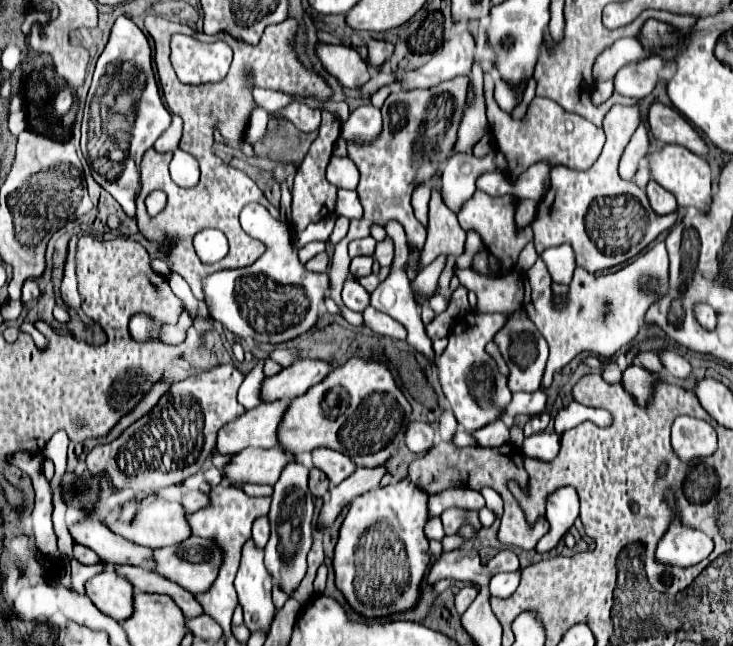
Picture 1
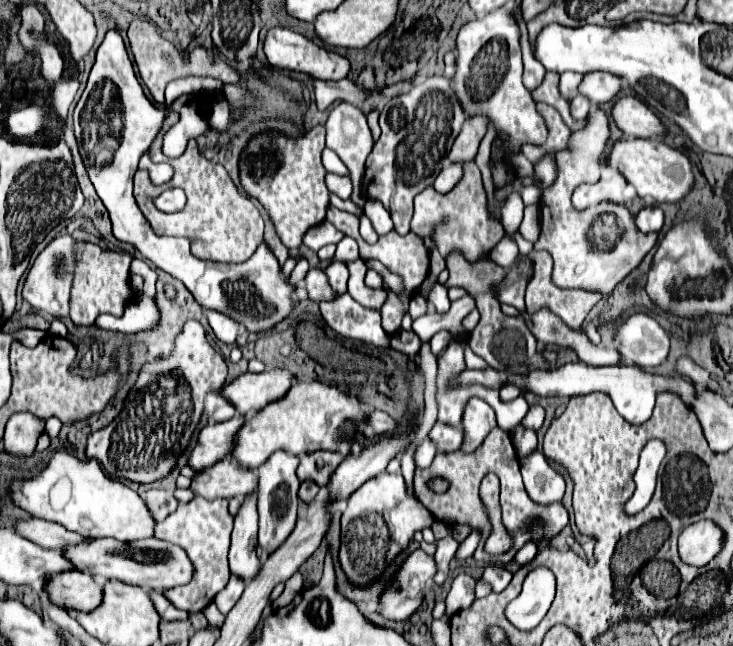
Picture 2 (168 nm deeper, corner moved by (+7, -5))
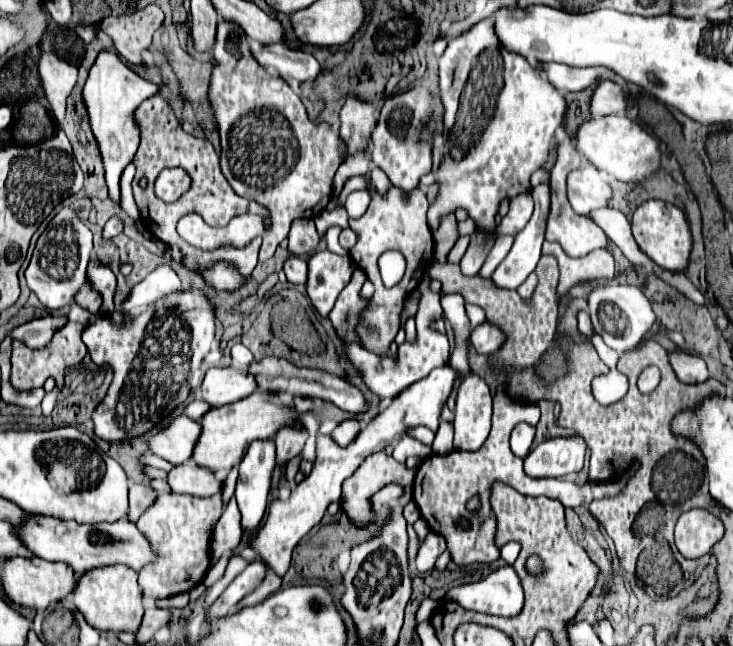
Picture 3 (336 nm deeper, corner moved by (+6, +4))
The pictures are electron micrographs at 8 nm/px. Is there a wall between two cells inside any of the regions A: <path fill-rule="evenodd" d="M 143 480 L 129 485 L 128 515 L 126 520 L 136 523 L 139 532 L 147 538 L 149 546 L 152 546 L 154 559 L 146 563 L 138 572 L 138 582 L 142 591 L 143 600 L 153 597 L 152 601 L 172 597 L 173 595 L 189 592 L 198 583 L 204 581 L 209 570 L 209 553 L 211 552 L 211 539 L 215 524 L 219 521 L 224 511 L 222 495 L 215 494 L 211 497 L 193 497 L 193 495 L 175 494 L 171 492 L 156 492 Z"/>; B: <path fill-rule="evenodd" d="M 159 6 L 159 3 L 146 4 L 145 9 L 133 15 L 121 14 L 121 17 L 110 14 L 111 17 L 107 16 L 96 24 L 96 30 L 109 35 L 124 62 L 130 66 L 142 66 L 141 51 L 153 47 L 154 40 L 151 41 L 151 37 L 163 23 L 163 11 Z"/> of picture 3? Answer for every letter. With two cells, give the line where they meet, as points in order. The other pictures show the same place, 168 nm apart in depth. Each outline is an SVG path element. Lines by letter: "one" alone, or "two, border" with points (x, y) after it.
A: two, border (156, 492), (153, 502), (139, 516), (136, 522)
B: one

